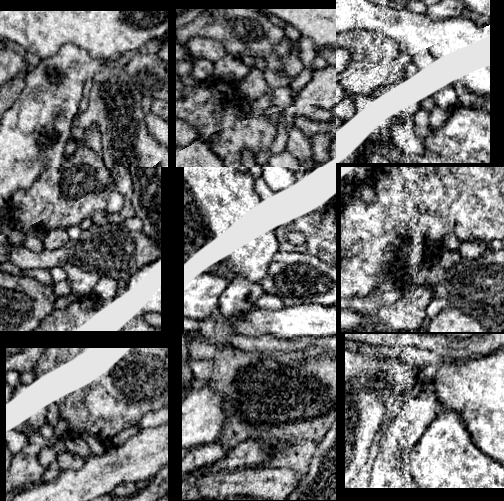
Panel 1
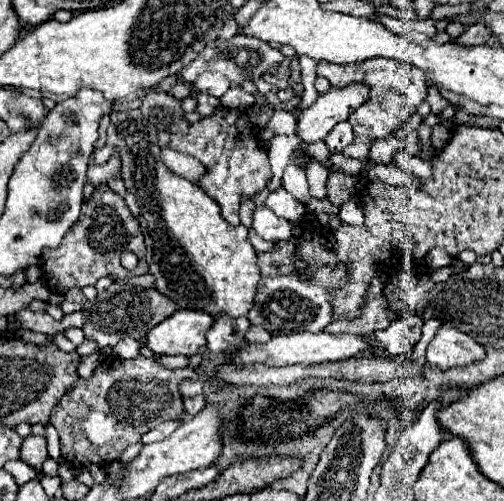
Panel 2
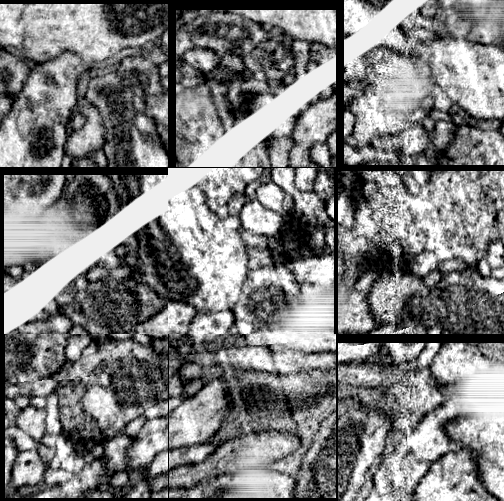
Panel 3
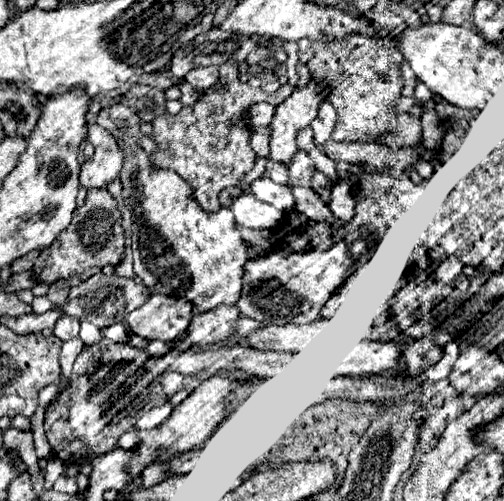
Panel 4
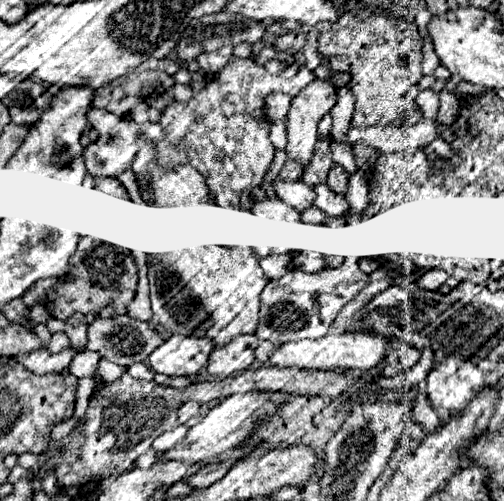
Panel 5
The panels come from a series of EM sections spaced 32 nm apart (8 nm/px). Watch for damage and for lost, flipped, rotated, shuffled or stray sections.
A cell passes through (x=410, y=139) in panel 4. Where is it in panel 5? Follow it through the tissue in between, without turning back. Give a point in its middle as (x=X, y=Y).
(x=429, y=100)

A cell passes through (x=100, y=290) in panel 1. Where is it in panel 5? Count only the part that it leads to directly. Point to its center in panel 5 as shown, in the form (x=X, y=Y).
(x=140, y=372)

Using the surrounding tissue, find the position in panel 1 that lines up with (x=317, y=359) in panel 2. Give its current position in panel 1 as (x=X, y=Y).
(x=329, y=332)

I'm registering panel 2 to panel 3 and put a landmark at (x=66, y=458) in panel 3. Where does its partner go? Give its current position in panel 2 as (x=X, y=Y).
(x=69, y=487)

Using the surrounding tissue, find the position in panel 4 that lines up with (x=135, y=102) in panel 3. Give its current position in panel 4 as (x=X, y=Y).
(x=145, y=127)

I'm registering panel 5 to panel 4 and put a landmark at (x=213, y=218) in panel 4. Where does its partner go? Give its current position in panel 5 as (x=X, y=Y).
(x=233, y=252)

